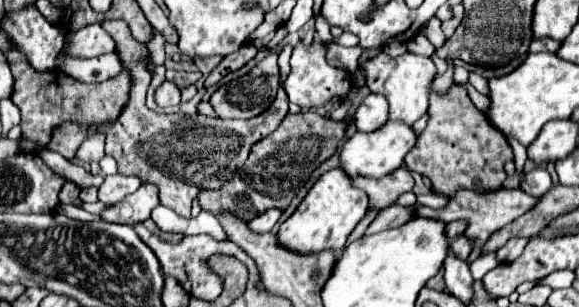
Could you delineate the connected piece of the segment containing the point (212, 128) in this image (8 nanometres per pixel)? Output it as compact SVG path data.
M104 20L102 28L114 38L116 52L132 76L132 92L128 104L122 108L120 116L112 124L78 124L66 120L52 130L50 150L72 160L84 138L104 132L106 134L106 154L118 162L118 172L126 176L136 176L142 184L156 184L160 192L160 204L174 210L182 218L190 218L192 200L200 190L216 190L232 178L240 164L248 158L252 146L264 136L272 134L288 112L288 96L280 88L272 106L256 118L250 120L222 120L208 116L182 116L182 114L158 114L146 108L146 93L152 75L146 68L148 50L144 44L134 40L128 24L124 20Z

